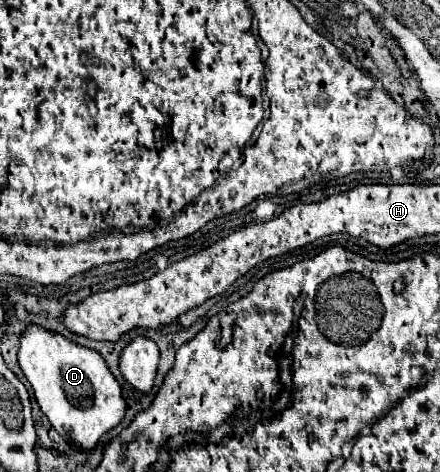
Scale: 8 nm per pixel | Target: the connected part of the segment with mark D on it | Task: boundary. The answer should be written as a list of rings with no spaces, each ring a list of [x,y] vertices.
[[[29,325],[19,337],[17,357],[41,411],[55,431],[75,447],[93,449],[101,435],[123,419],[127,405],[121,387],[97,351],[81,347],[41,325]]]

